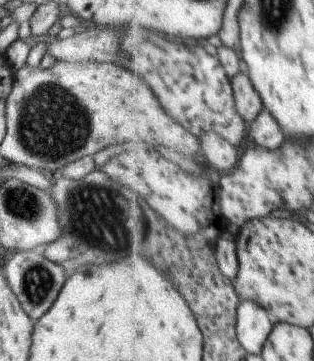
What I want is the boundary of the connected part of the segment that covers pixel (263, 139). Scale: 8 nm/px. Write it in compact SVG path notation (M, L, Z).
M263 110L260 116L249 125L249 137L256 146L262 146L264 150L278 150L286 142L286 134L280 128L282 124L278 122L268 110Z

